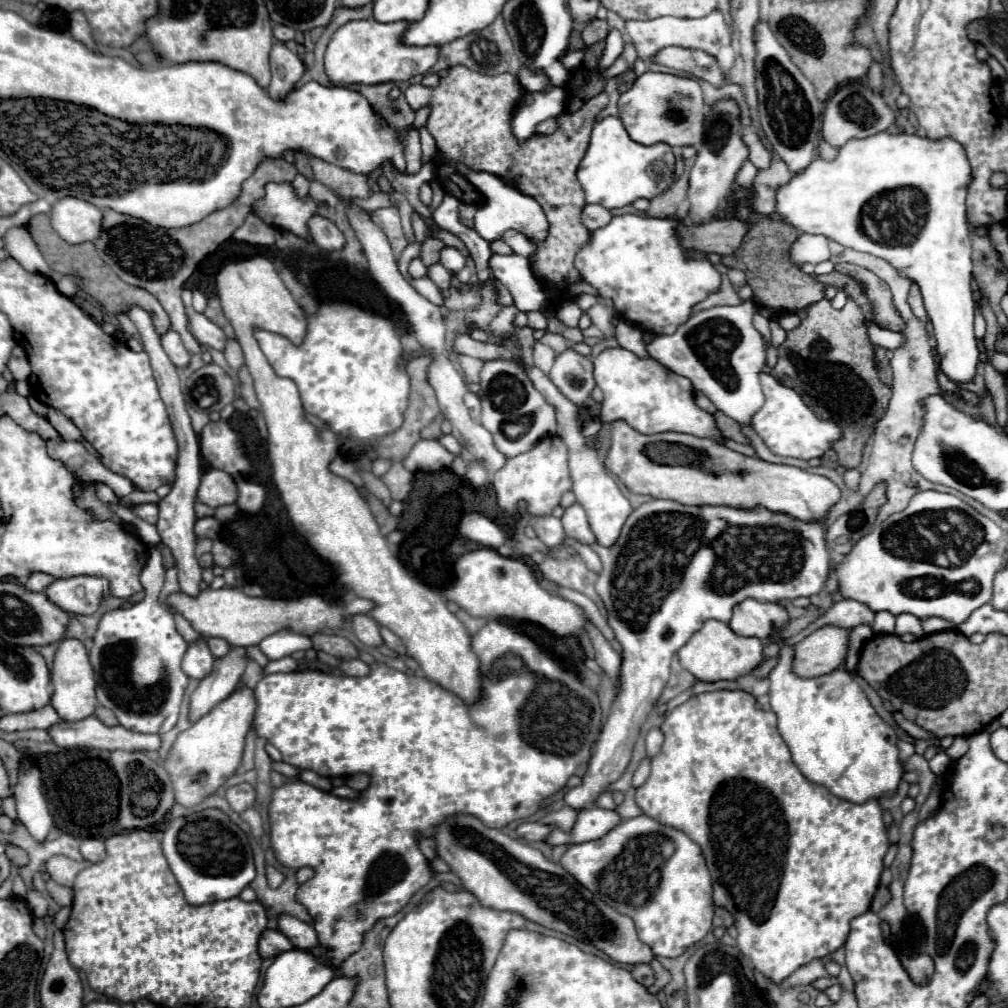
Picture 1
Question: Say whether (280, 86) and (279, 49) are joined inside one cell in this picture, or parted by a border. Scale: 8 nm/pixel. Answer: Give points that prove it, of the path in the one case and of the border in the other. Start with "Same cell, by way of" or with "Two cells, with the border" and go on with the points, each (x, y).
Same cell, by way of (278, 83)

